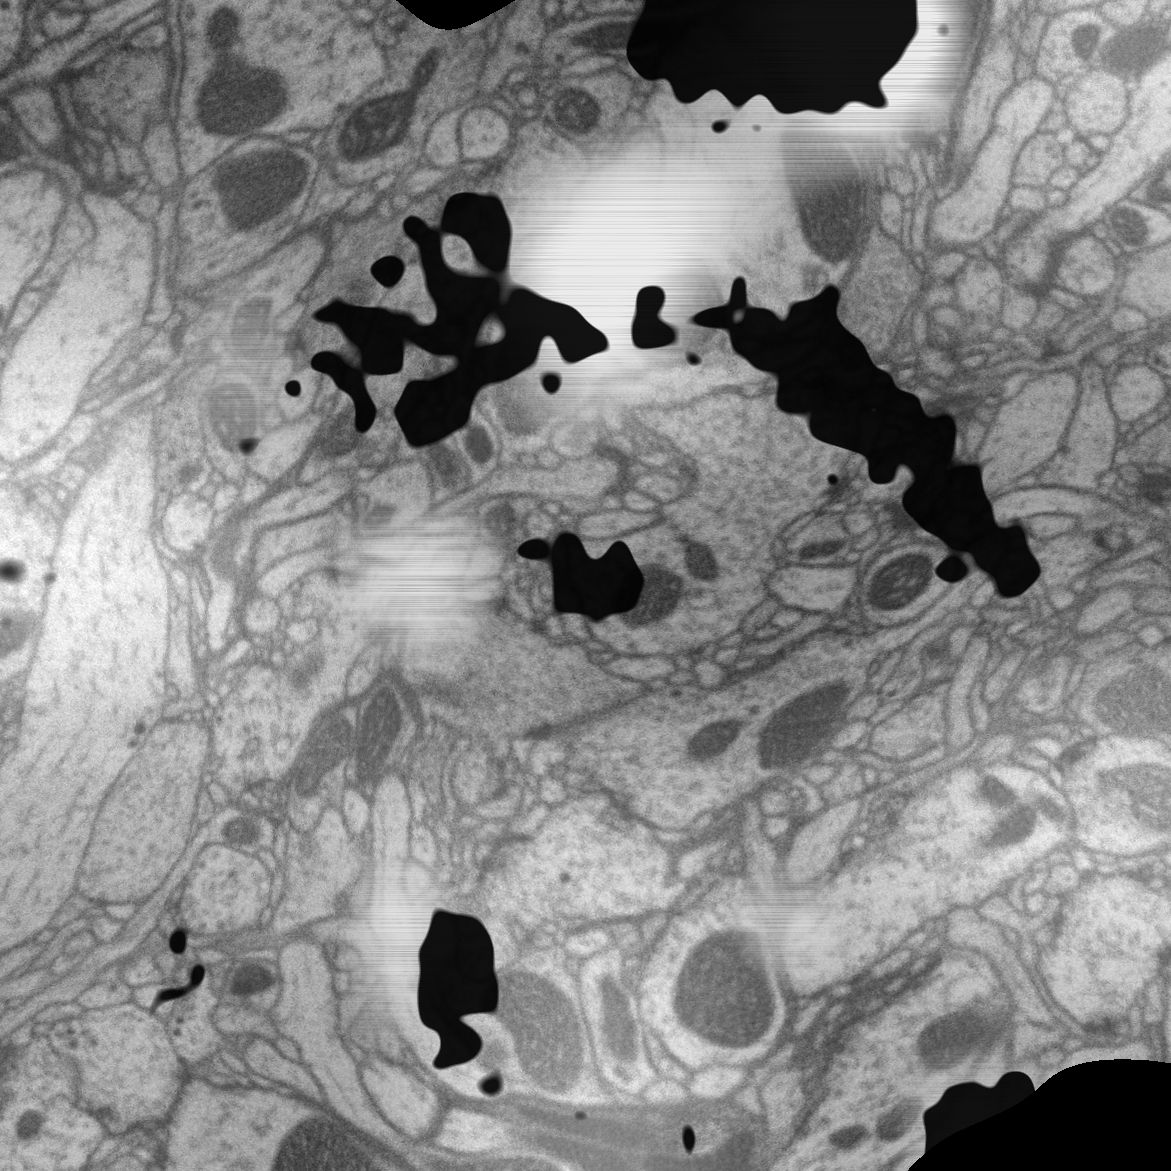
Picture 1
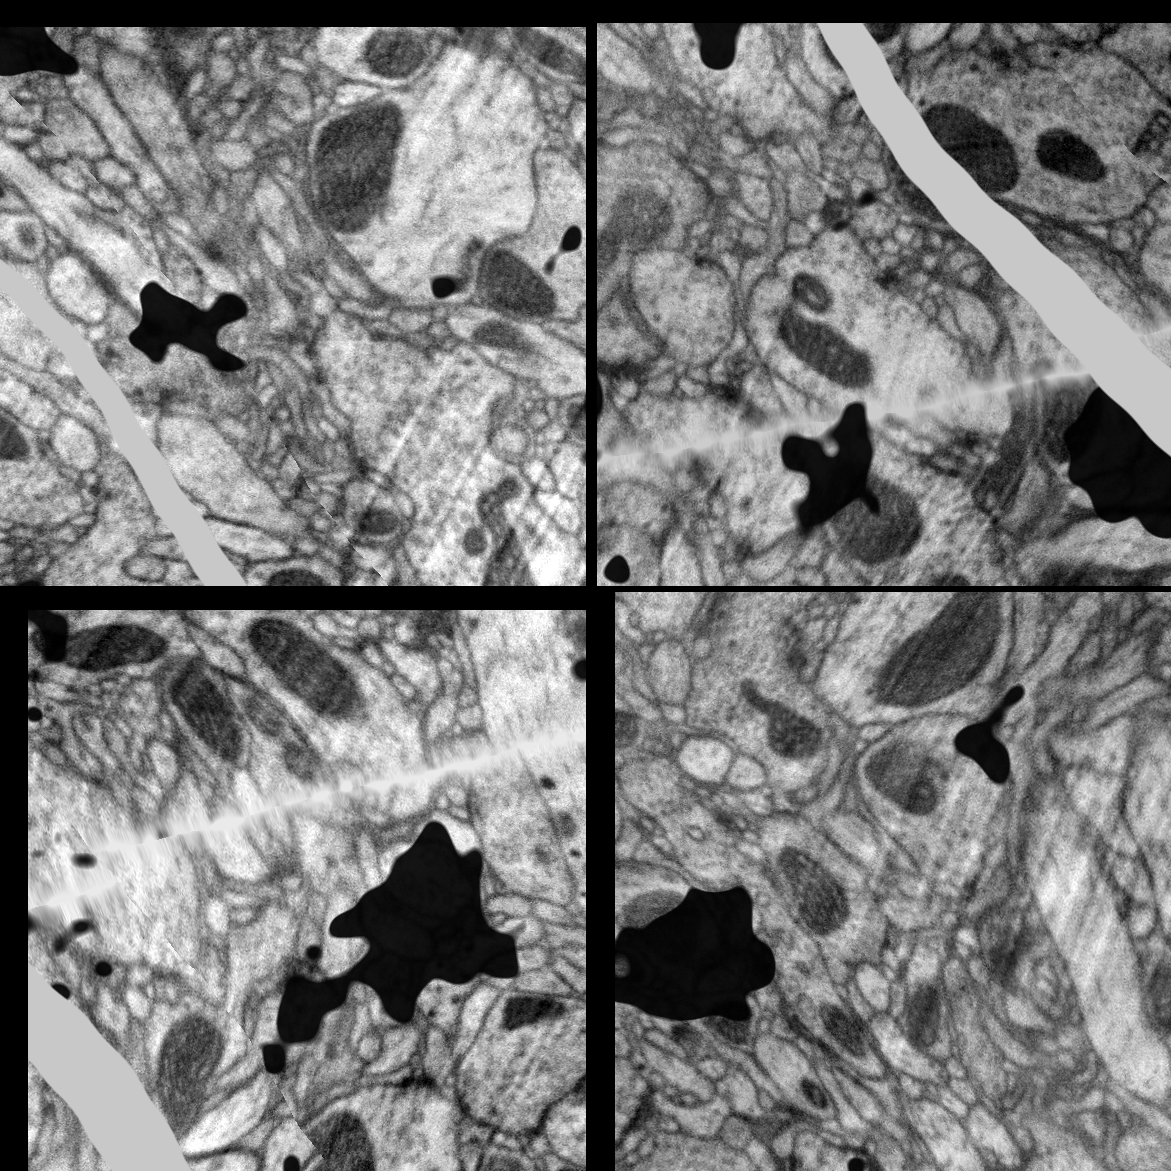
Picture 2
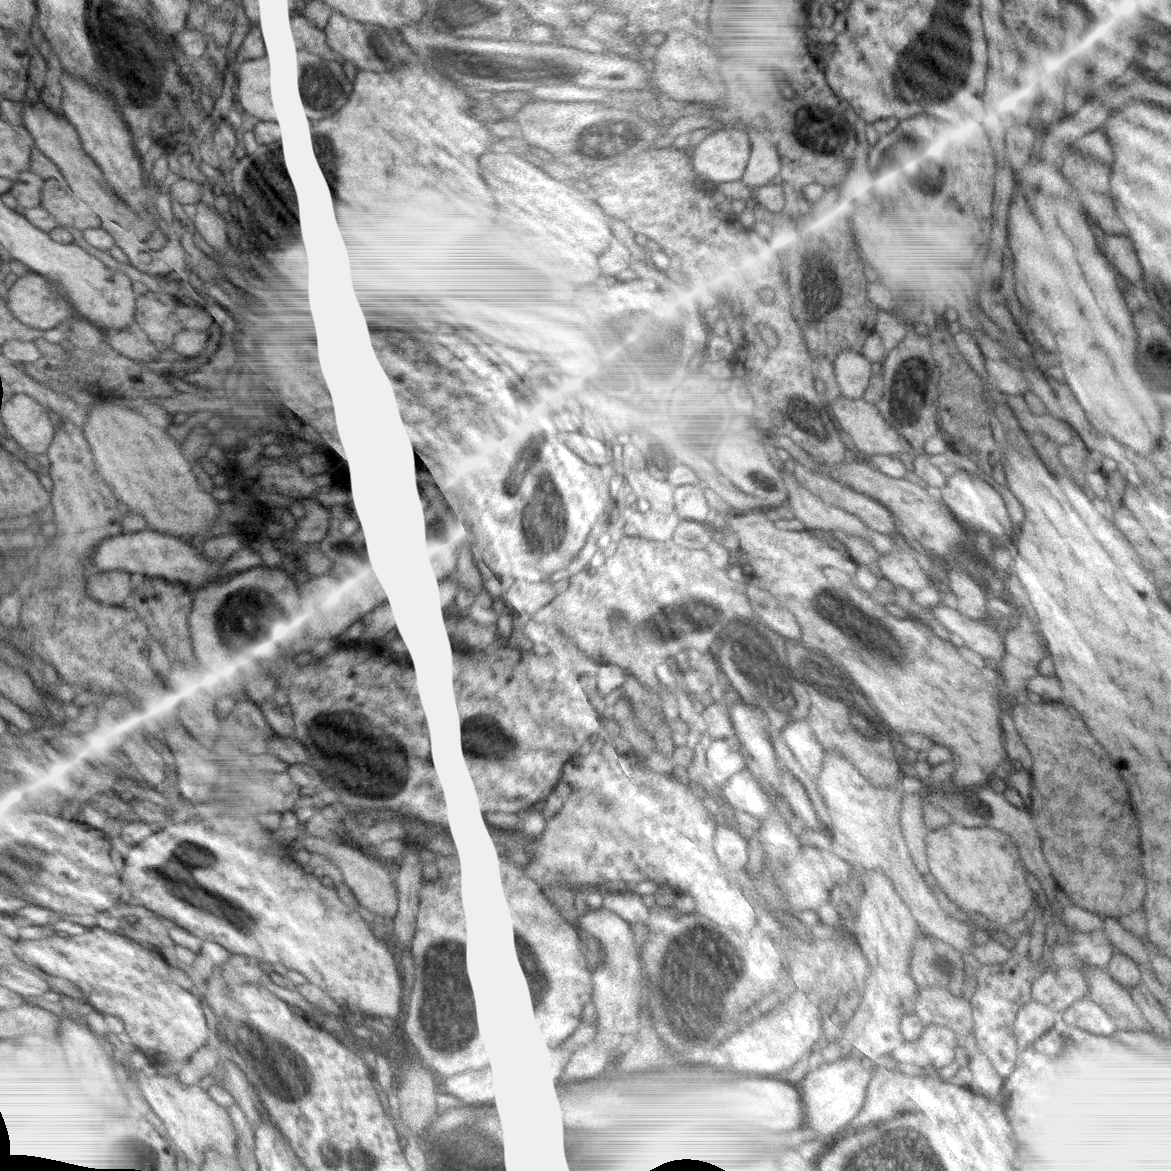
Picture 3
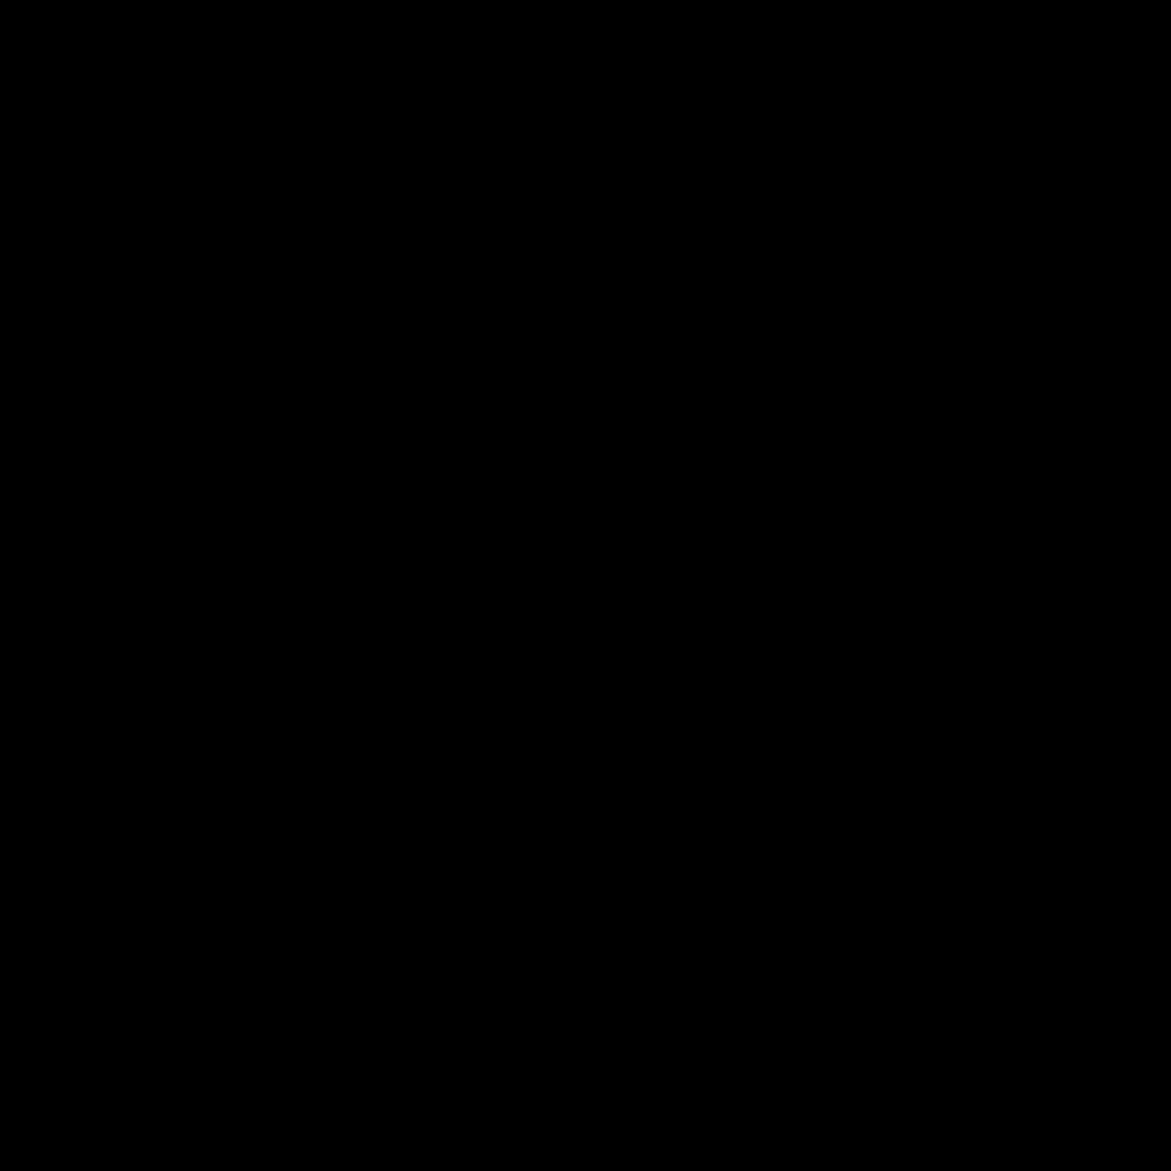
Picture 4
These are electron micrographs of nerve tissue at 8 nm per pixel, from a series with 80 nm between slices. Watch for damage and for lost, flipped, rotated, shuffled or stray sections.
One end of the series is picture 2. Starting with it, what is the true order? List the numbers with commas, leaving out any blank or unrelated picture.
2, 3, 1

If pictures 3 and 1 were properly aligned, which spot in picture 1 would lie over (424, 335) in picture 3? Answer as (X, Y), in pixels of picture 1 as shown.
(770, 398)

